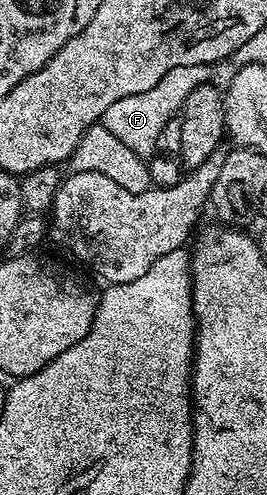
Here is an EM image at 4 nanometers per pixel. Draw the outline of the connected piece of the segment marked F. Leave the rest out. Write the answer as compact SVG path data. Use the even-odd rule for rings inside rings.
M215 65L173 67L173 71L161 75L161 81L155 88L150 88L149 91L138 95L126 96L107 107L100 117L100 124L113 132L121 143L132 148L140 157L150 158L156 152L162 129L182 110L185 99L189 97L189 91L193 91L193 87L212 84L216 80L217 70Z

